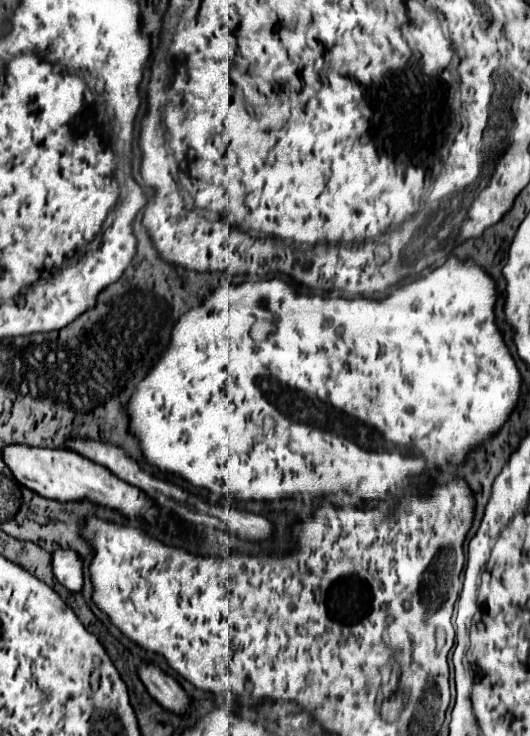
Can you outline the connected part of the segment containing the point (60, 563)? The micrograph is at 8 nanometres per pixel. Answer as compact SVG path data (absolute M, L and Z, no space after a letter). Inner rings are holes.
M56 550L54 552L54 574L62 586L70 592L80 592L84 586L84 562L74 550Z

